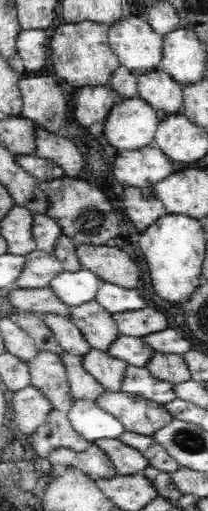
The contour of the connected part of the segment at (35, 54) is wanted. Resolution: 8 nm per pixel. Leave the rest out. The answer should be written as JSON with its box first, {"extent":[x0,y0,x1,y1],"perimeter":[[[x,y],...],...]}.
{"extent":[16,29,50,74],"perimeter":[[[28,29],[20,31],[16,41],[17,53],[25,65],[26,74],[40,73],[48,63],[50,41],[46,31]]]}

